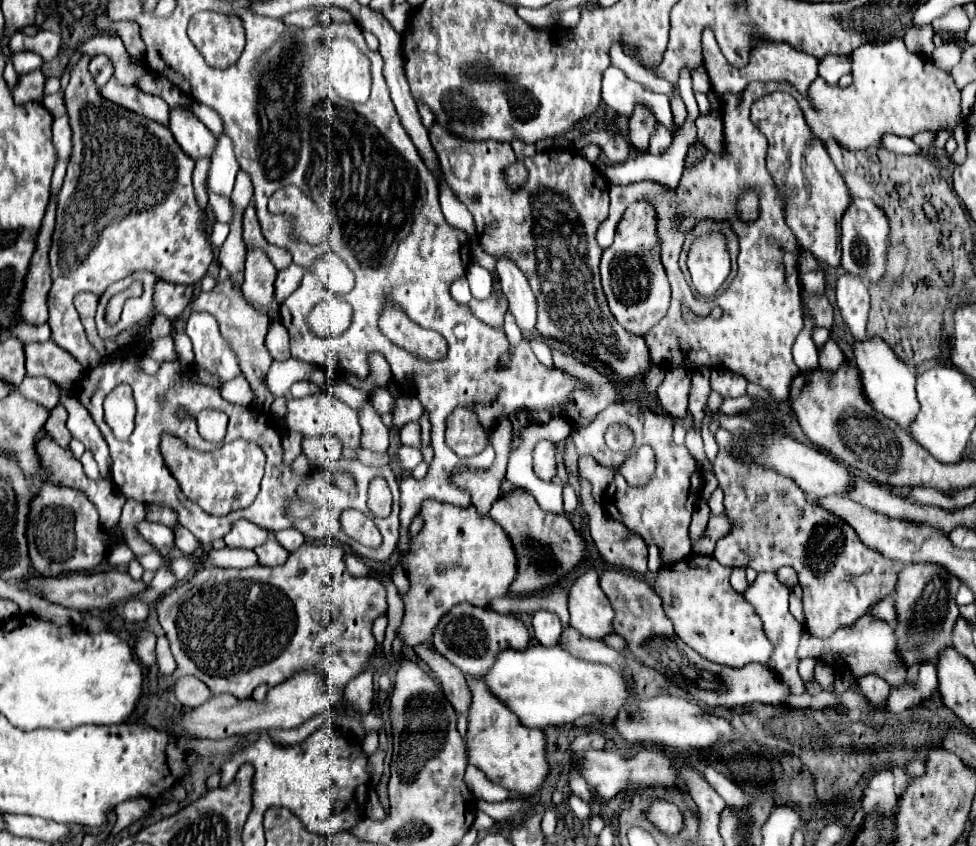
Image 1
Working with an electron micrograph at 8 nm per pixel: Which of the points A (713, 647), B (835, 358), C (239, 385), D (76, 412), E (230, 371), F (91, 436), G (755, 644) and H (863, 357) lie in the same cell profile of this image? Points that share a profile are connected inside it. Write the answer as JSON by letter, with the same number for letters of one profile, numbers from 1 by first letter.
{"A":1,"B":2,"C":3,"D":4,"E":5,"F":4,"G":1,"H":6}

